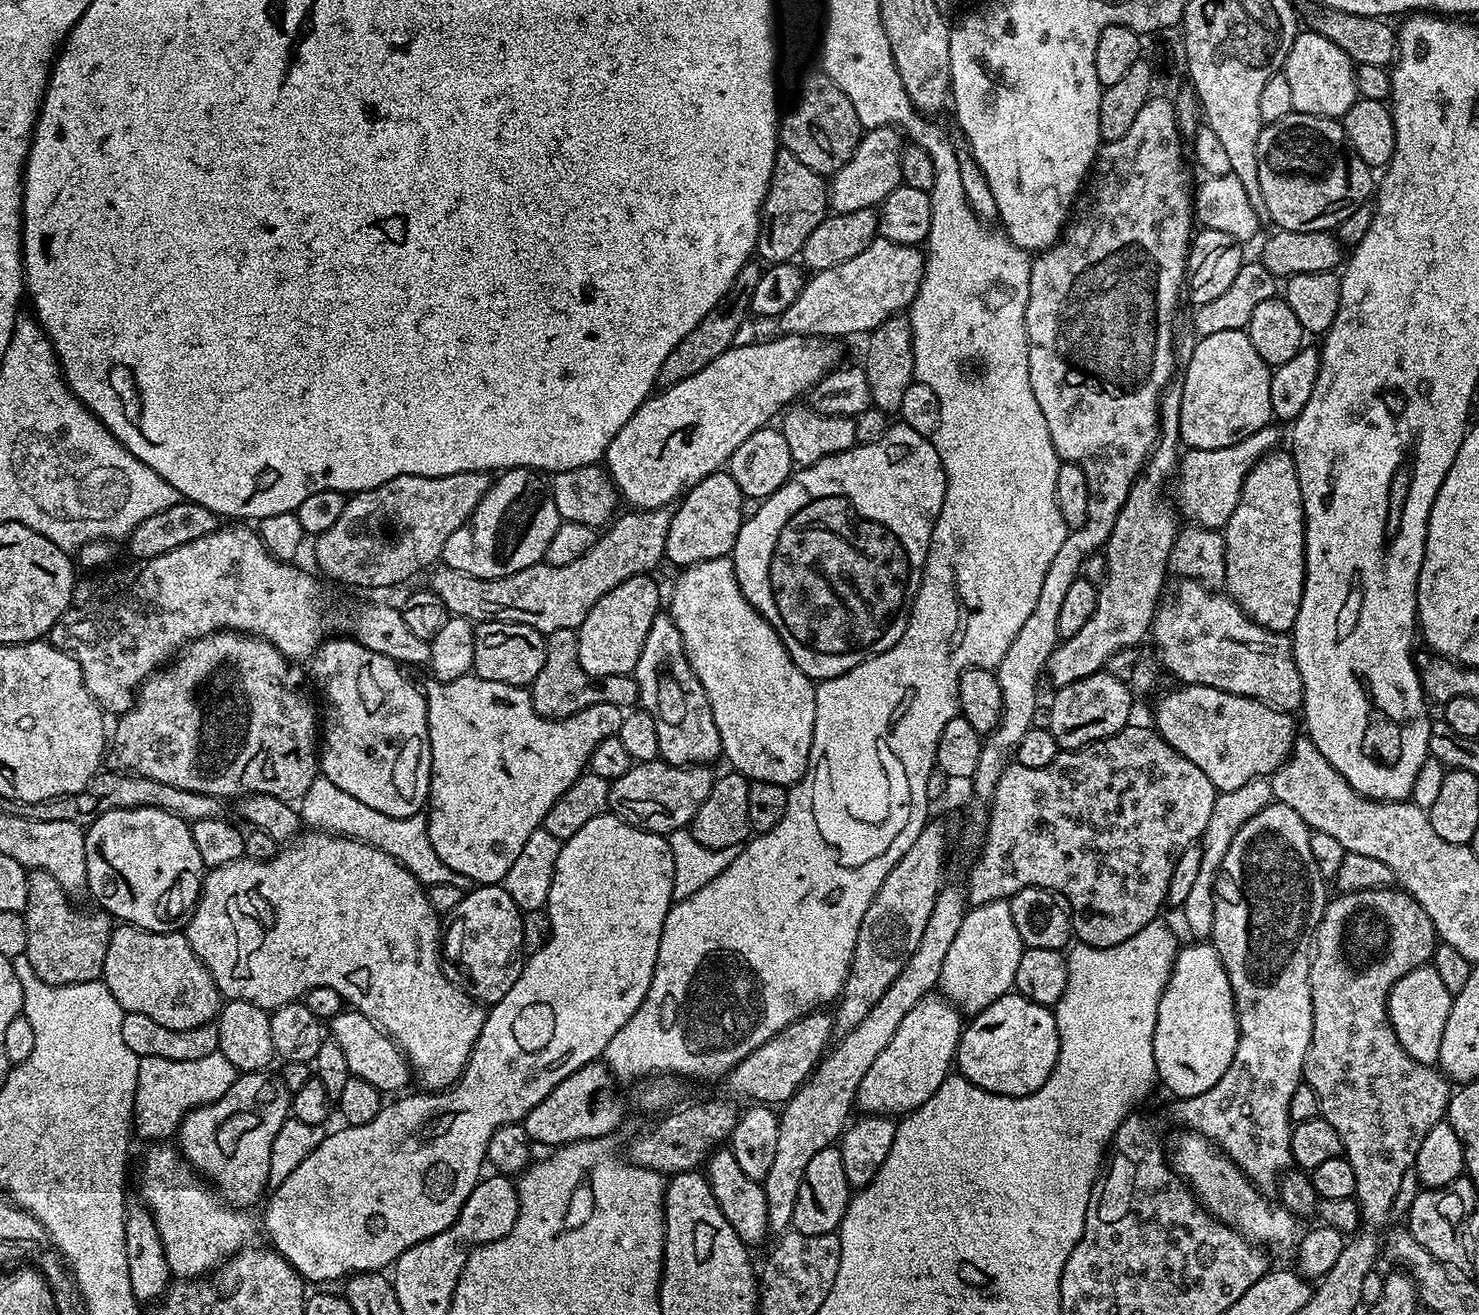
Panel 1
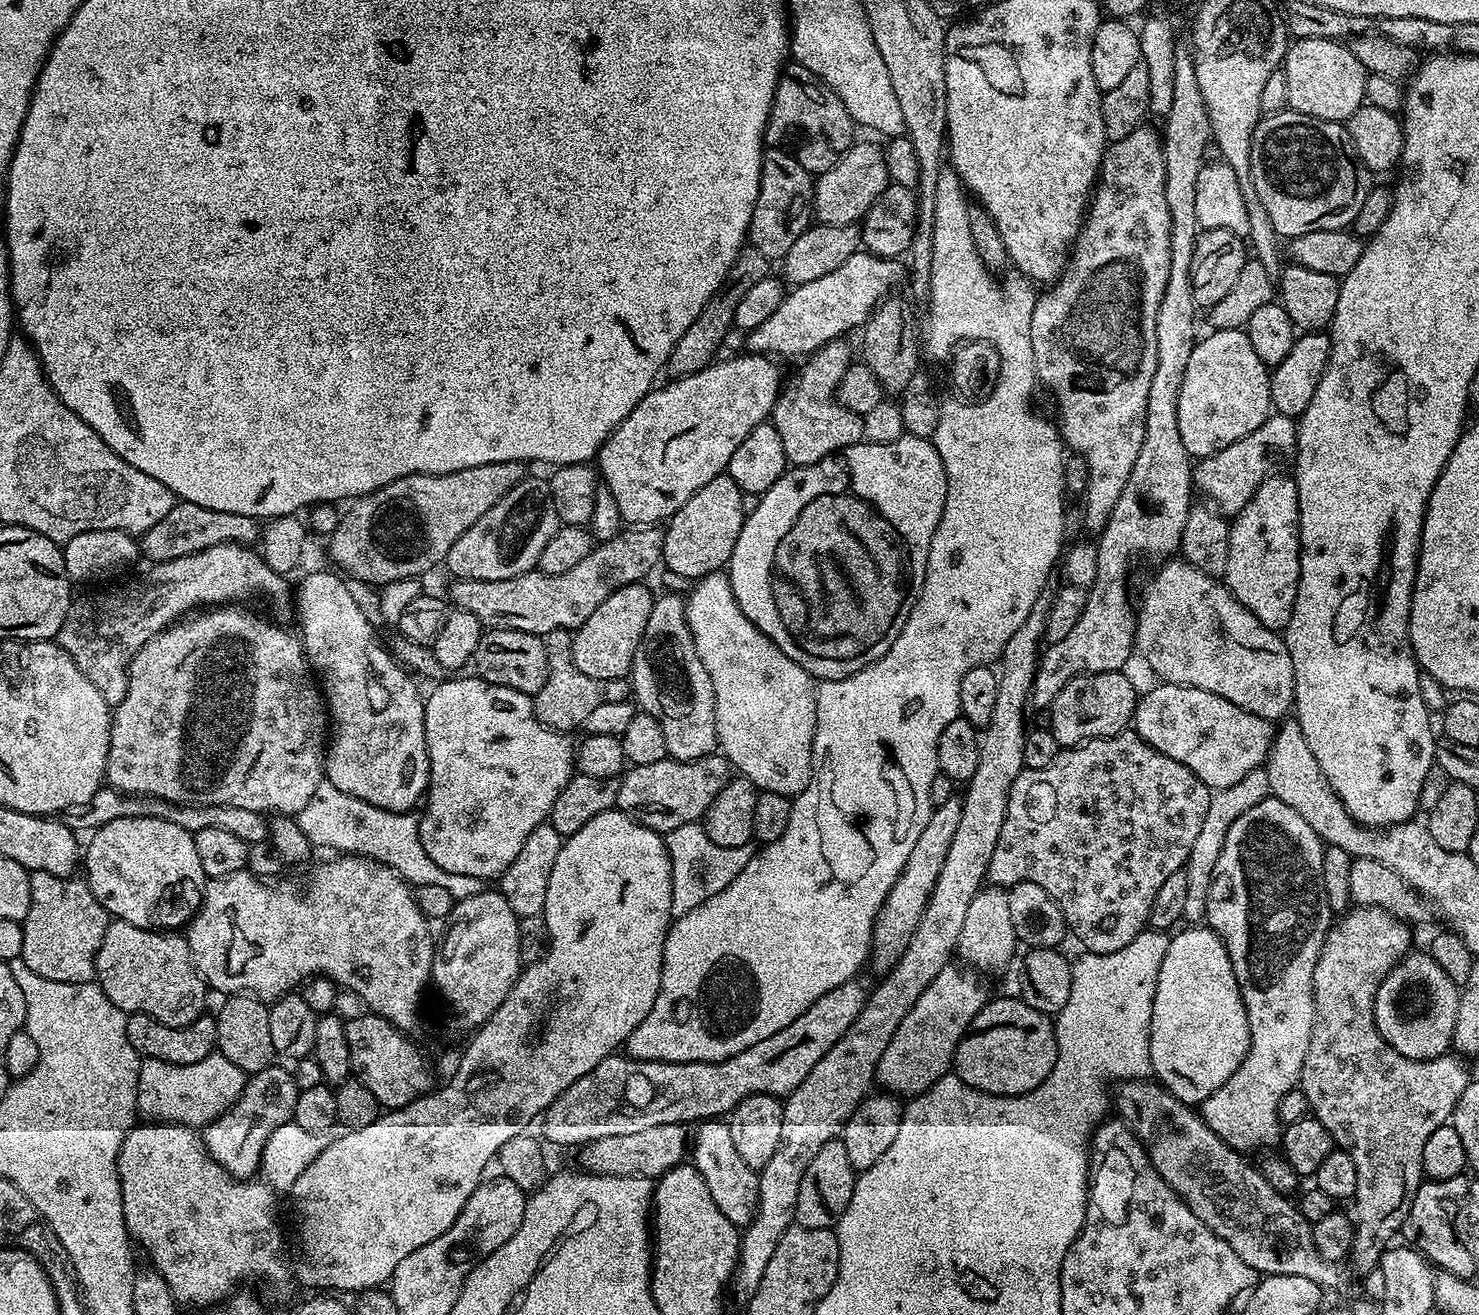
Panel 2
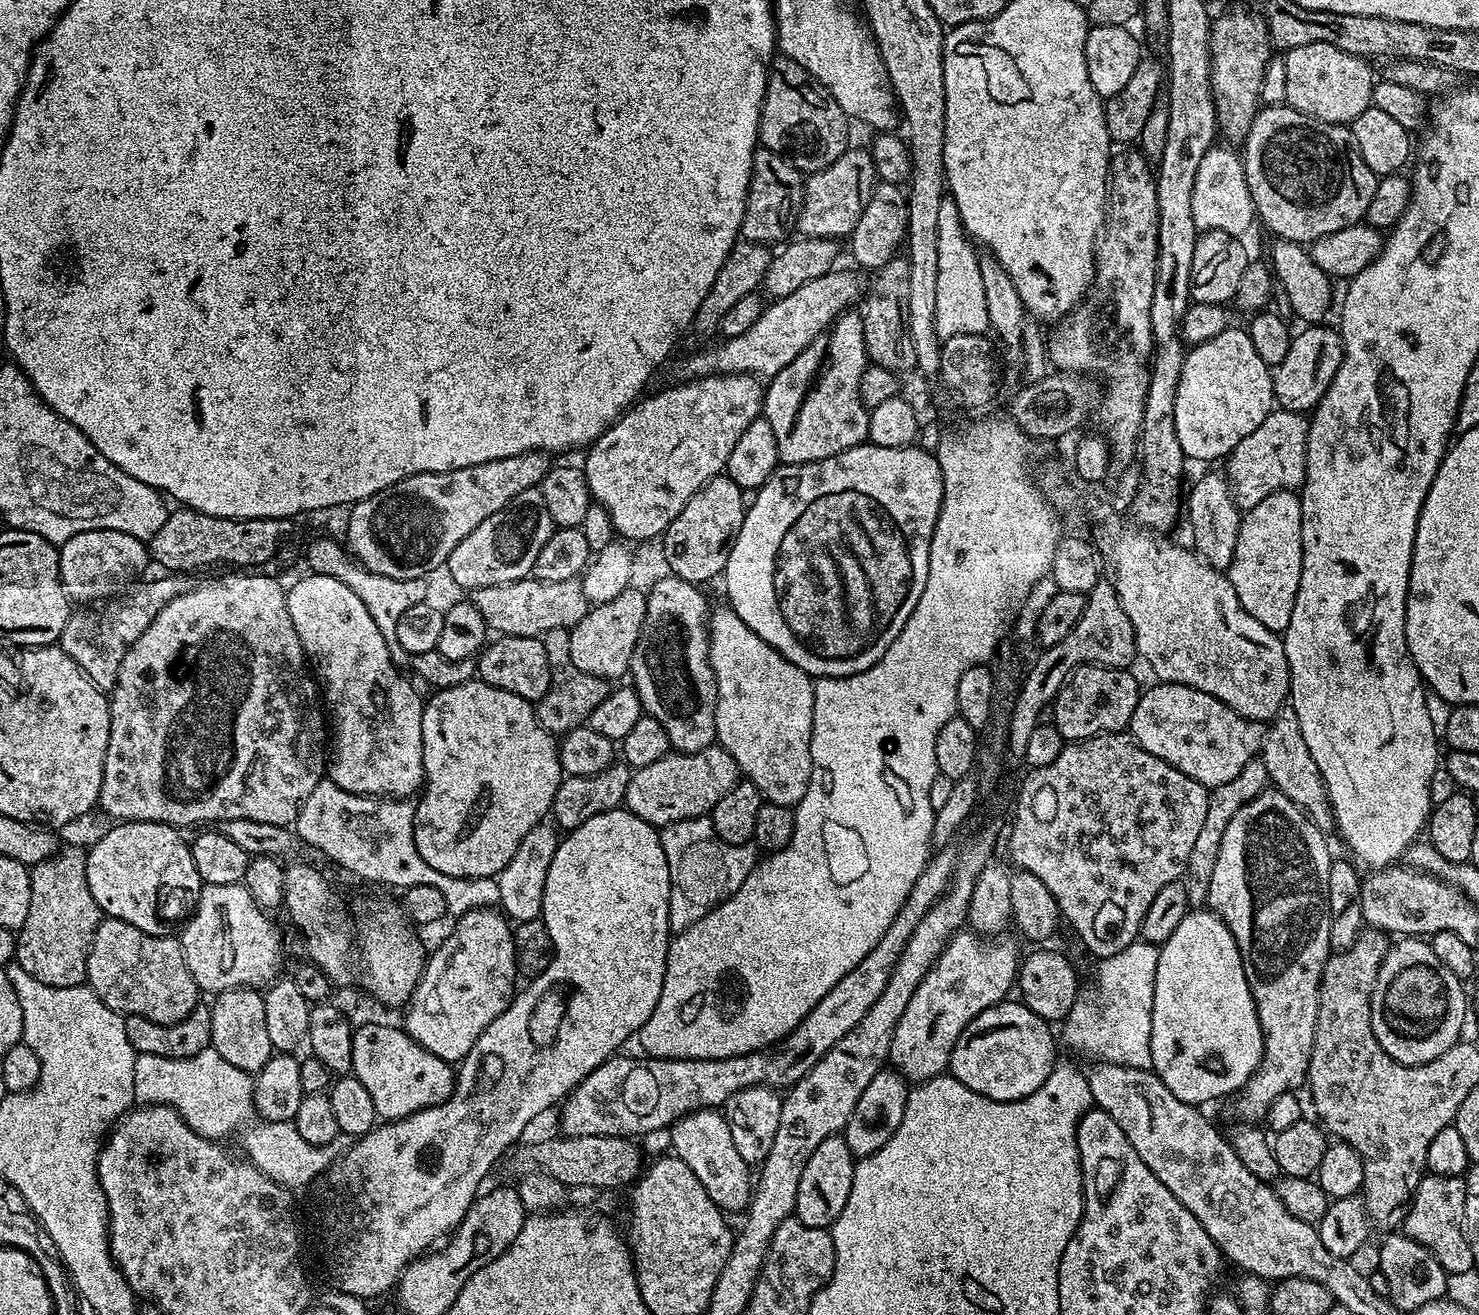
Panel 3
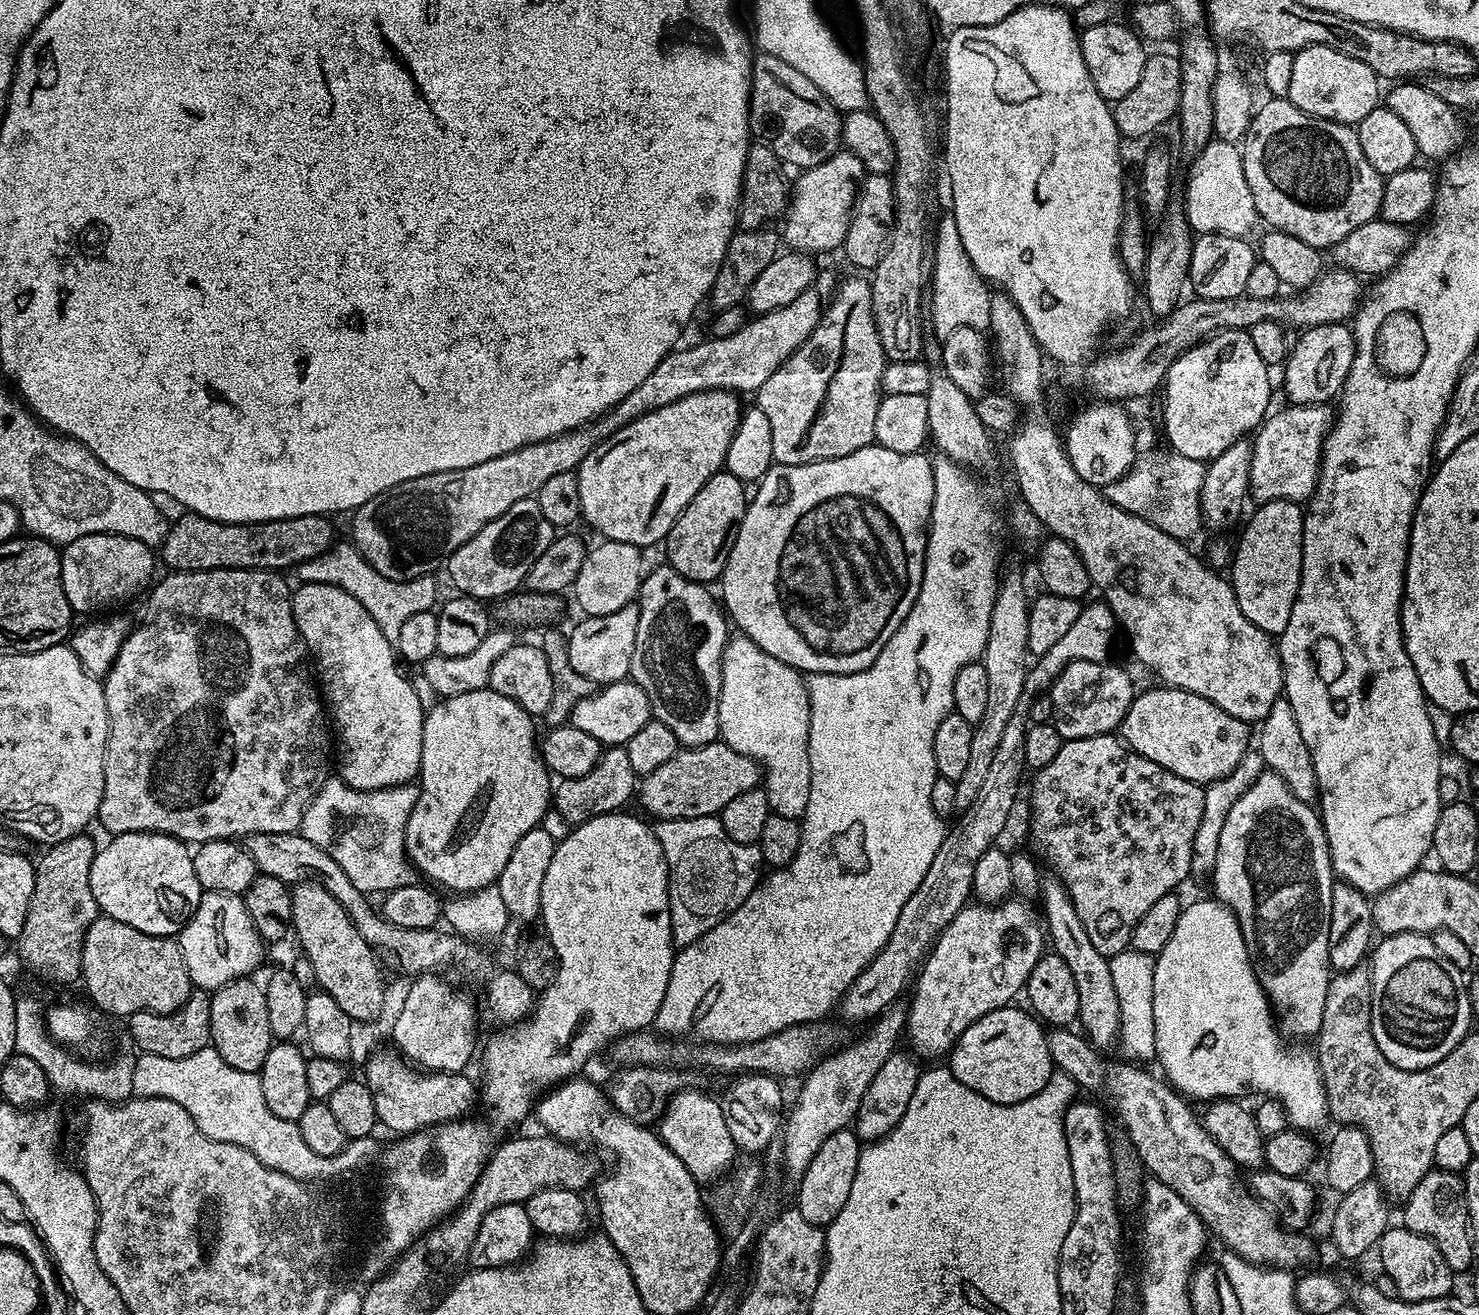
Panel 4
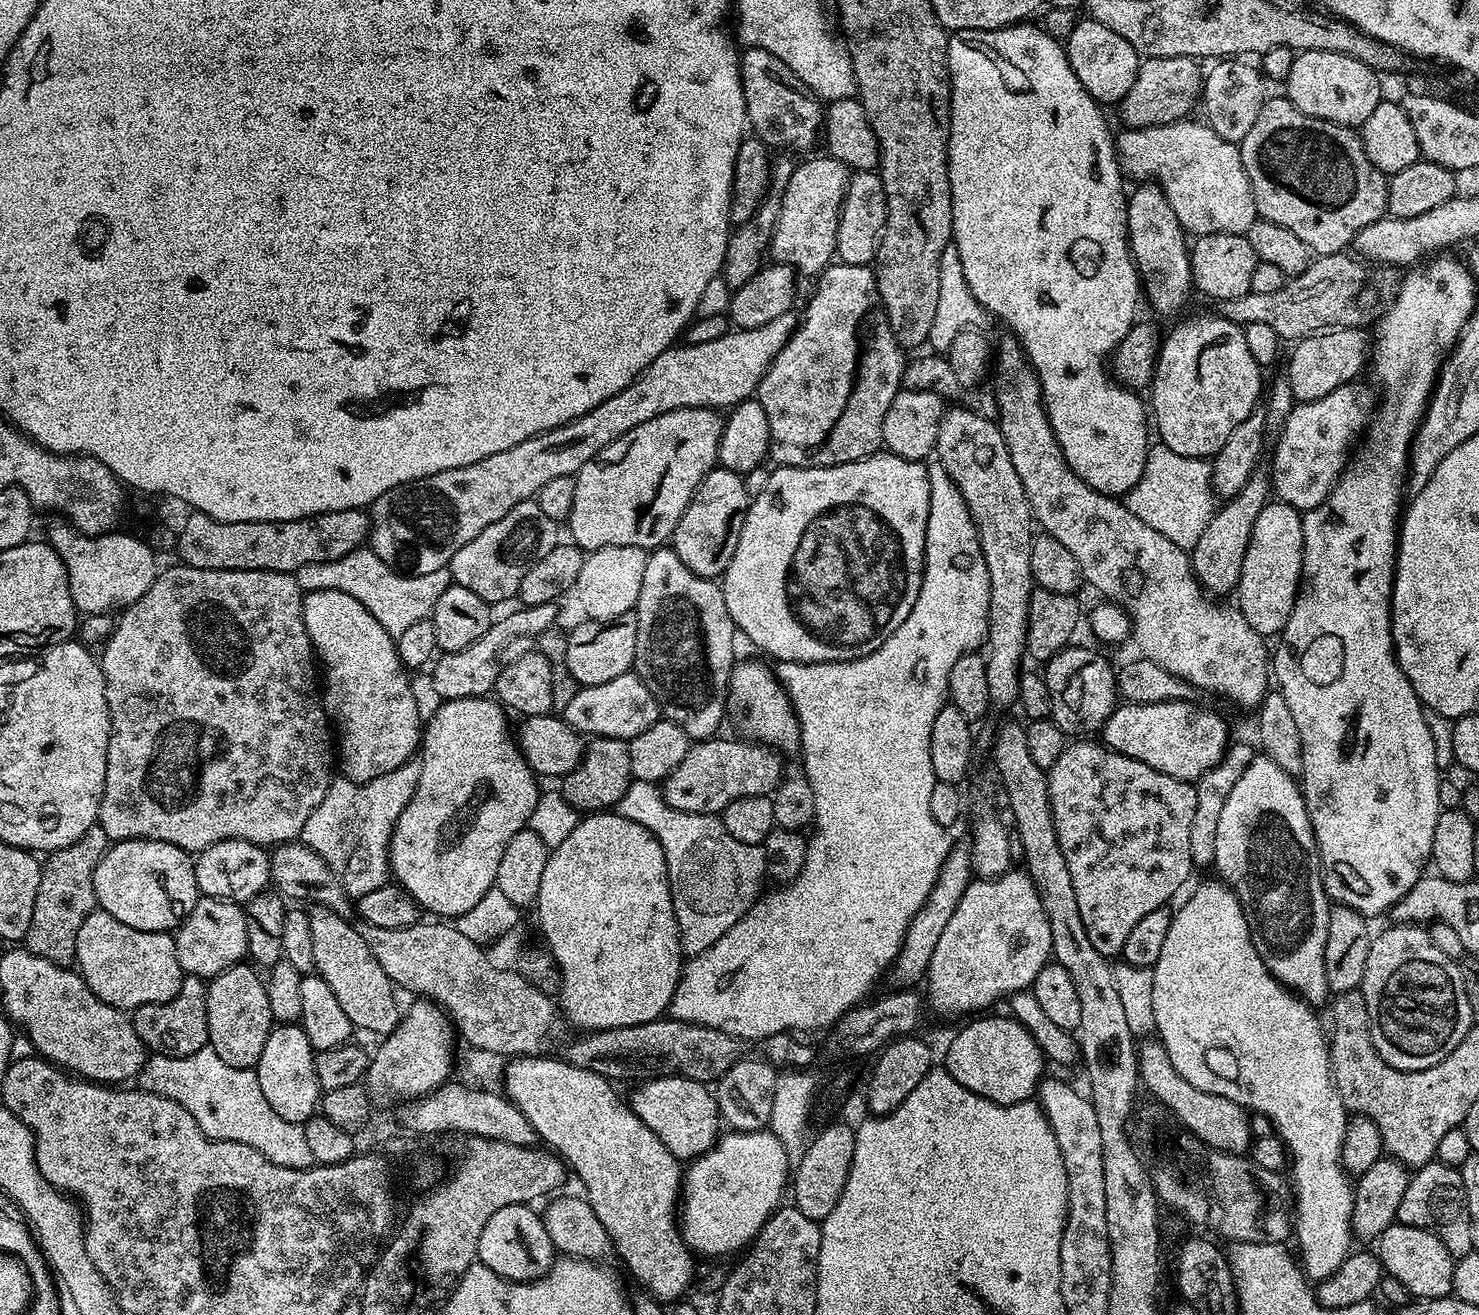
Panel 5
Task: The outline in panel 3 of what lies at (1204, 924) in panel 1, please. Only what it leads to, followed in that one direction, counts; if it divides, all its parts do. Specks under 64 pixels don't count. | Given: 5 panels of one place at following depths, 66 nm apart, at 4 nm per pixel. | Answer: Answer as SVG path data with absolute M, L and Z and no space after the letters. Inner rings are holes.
M1254 759L1242 766L1242 771L1230 782L1222 782L1222 786L1211 789L1208 794L1206 806L1206 819L1202 822L1202 830L1194 841L1194 847L1190 849L1188 859L1188 871L1186 883L1188 885L1188 902L1193 909L1200 910L1205 907L1208 891L1210 890L1210 878L1214 878L1214 866L1218 863L1218 850L1222 850L1222 834L1226 834L1226 826L1230 826L1230 818L1242 810L1258 794L1262 794L1269 787L1270 781L1266 774L1266 762L1262 759Z

